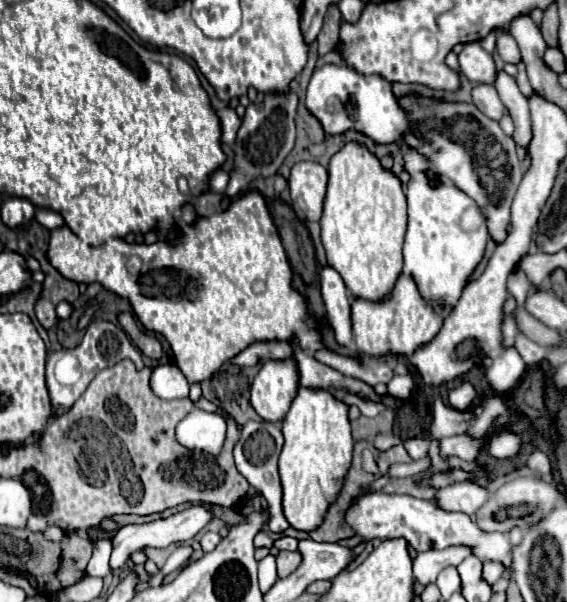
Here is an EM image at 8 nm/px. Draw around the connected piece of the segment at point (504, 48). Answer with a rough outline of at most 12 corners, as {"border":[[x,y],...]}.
{"border":[[501,32],[503,62],[519,62],[517,42],[507,32]]}

